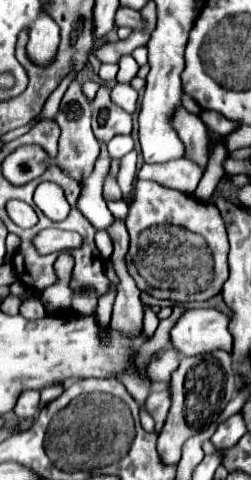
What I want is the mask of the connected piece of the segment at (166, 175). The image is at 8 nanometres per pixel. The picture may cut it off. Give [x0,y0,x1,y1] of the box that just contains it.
[138,158,202,194]

